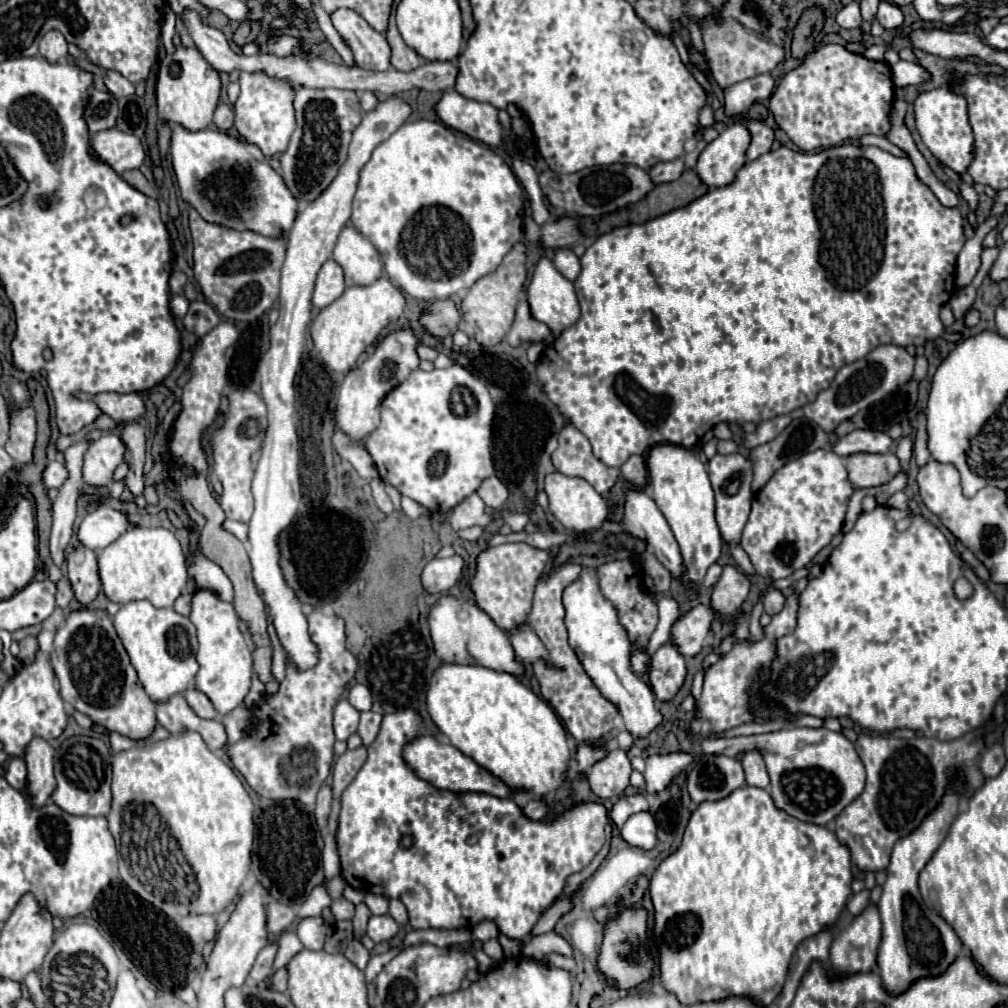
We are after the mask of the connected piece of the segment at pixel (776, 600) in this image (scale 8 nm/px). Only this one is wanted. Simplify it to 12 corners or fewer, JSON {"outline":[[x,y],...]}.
{"outline":[[773,589],[765,595],[763,607],[777,615],[785,605],[785,595]]}

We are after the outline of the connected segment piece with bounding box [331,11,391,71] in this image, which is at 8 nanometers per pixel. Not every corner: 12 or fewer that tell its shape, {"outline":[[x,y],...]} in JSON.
{"outline":[[335,11],[333,27],[357,67],[387,71],[391,47],[355,11]]}

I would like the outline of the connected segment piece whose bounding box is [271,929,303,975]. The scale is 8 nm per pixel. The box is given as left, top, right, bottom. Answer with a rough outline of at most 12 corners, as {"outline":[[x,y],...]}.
{"outline":[[293,929],[279,935],[271,975],[289,963],[303,945]]}

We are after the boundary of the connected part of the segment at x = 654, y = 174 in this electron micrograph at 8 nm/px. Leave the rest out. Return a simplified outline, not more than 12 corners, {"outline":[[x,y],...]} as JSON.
{"outline":[[683,159],[657,163],[649,169],[655,183],[679,179],[685,169]]}

